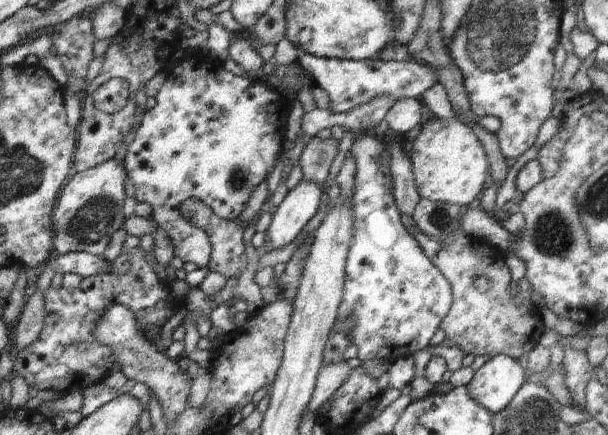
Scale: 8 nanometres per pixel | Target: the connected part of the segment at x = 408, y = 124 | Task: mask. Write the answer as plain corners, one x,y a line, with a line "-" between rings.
418,98
398,99
384,117
394,134
411,131
421,123
421,100

